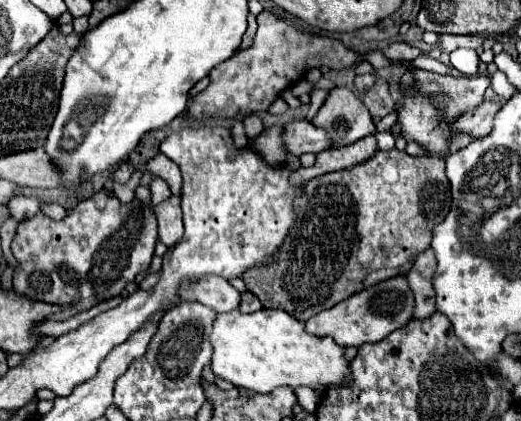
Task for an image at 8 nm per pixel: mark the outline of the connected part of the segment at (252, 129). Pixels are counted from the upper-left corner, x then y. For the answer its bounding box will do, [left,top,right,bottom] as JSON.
[244,114,264,138]

